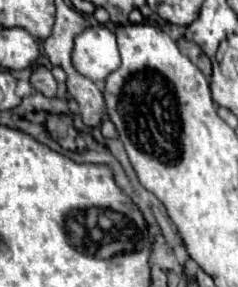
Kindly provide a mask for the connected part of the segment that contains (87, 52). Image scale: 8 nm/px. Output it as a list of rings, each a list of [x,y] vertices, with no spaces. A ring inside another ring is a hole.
[[[90,25],[74,39],[72,65],[92,81],[104,81],[120,65],[114,33],[106,25]]]

